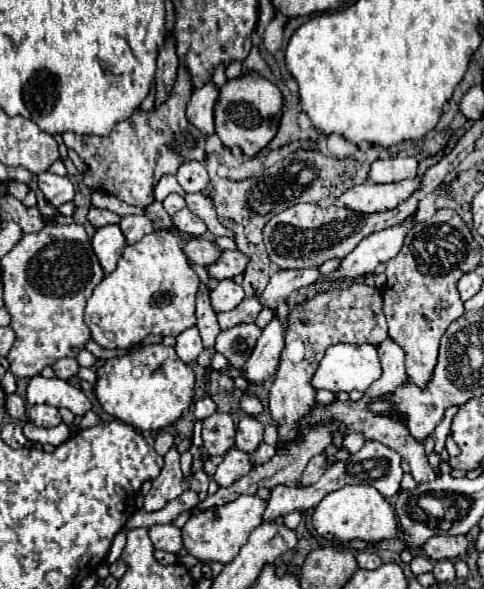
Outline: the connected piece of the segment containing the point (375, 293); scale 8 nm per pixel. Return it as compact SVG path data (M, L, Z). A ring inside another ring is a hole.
M352 283L350 287L344 287L344 289L320 291L314 297L306 299L304 303L290 307L290 313L288 313L288 317L284 321L284 349L282 349L282 355L280 355L280 365L278 365L276 379L274 379L272 387L270 387L270 413L272 413L272 419L278 423L278 433L280 433L278 447L284 441L290 441L290 439L298 437L298 431L296 431L298 421L314 405L316 389L310 385L310 379L312 379L320 359L324 357L324 351L330 345L336 345L336 343L354 343L354 345L370 343L370 345L378 347L386 337L388 337L388 327L386 327L386 317L384 317L384 311L382 311L380 289L370 287L366 283Z

